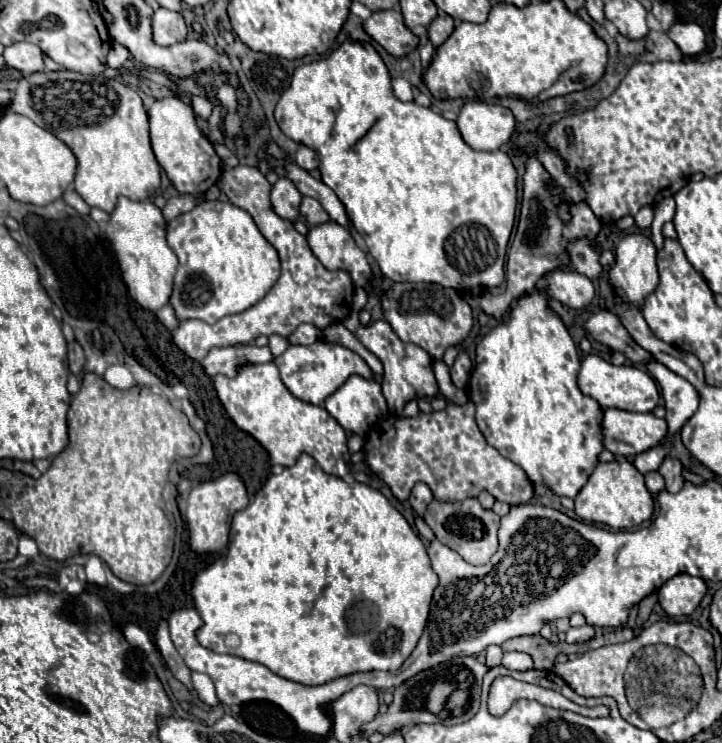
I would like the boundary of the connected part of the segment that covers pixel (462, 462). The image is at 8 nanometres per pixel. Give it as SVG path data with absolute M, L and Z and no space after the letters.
M472 401L464 407L448 403L444 411L430 415L420 413L418 417L388 417L370 431L364 453L372 473L382 479L400 501L410 497L410 491L418 481L428 483L438 501L478 497L482 489L488 489L494 499L508 505L528 503L534 495L526 473L486 443L474 421Z

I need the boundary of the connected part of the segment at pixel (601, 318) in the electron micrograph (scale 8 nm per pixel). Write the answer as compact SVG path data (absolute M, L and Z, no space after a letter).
M606 309L596 311L594 315L588 317L588 321L584 323L584 329L592 339L604 343L612 351L622 353L626 359L630 359L638 367L644 367L644 361L654 361L652 353L648 353L636 341L632 341L620 317L616 317L612 311L606 311Z

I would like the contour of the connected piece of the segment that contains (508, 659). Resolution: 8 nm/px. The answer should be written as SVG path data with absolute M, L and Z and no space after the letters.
M518 651L504 653L504 657L502 657L502 665L508 667L508 669L526 671L526 669L532 669L532 657L530 657L528 653L518 653Z

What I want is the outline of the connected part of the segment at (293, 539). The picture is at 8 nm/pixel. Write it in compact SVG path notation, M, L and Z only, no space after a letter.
M304 453L298 457L296 465L286 467L280 475L270 475L262 489L253 496L248 507L244 511L234 513L230 525L228 551L224 551L224 555L214 559L212 565L208 565L196 575L192 583L192 601L202 619L202 627L196 631L196 639L200 645L216 653L228 653L262 663L272 673L302 685L324 685L328 681L334 681L336 677L352 675L358 671L396 671L408 659L424 631L430 613L432 591L436 589L436 585L438 577L432 571L424 543L412 531L408 521L388 503L388 499L368 484L357 481L348 483L340 477L324 473L314 461L314 457Z

